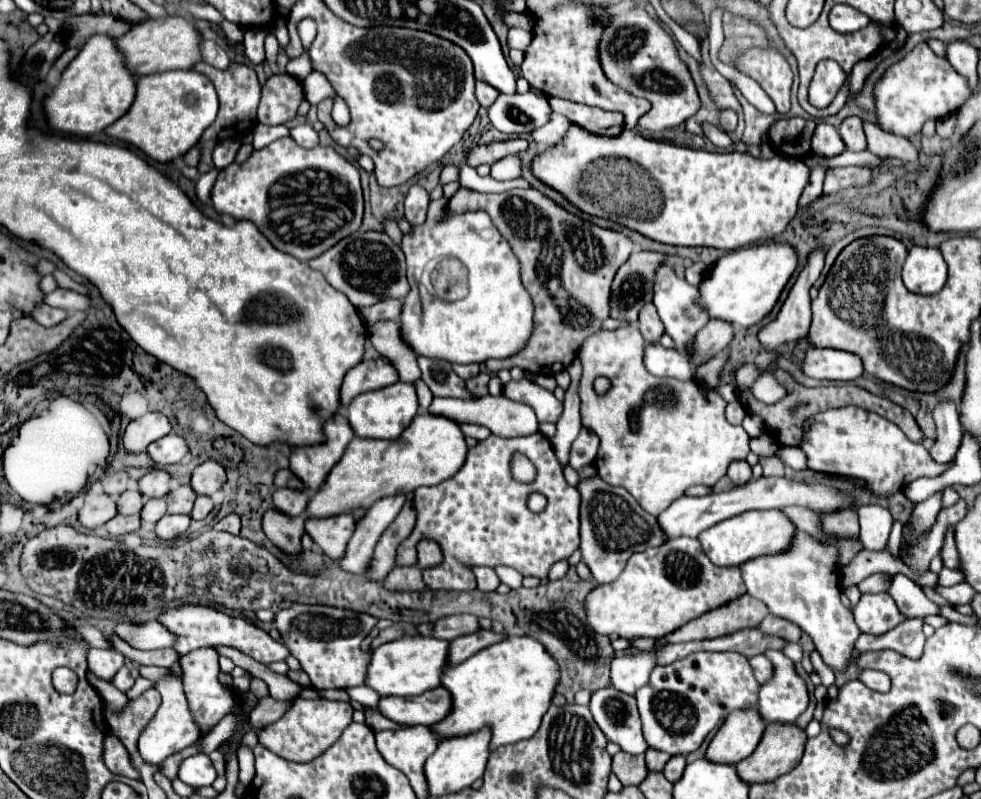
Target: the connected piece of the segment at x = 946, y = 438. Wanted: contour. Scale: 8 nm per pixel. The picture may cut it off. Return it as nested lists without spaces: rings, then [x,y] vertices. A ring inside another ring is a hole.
[[[953,400],[937,402],[937,406],[933,410],[933,420],[935,420],[935,428],[937,428],[937,440],[935,440],[933,448],[929,450],[929,456],[937,464],[949,464],[949,462],[953,462],[953,458],[961,446],[961,438],[963,438],[955,402]]]

